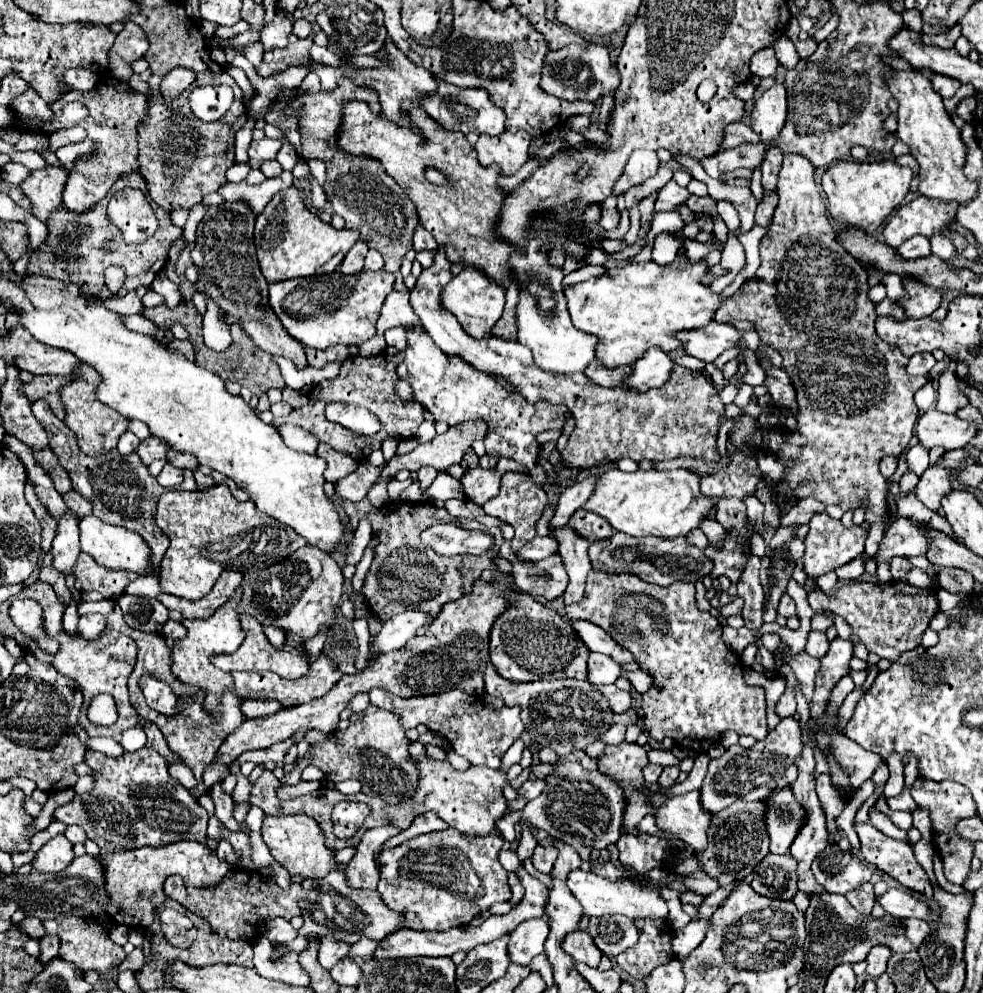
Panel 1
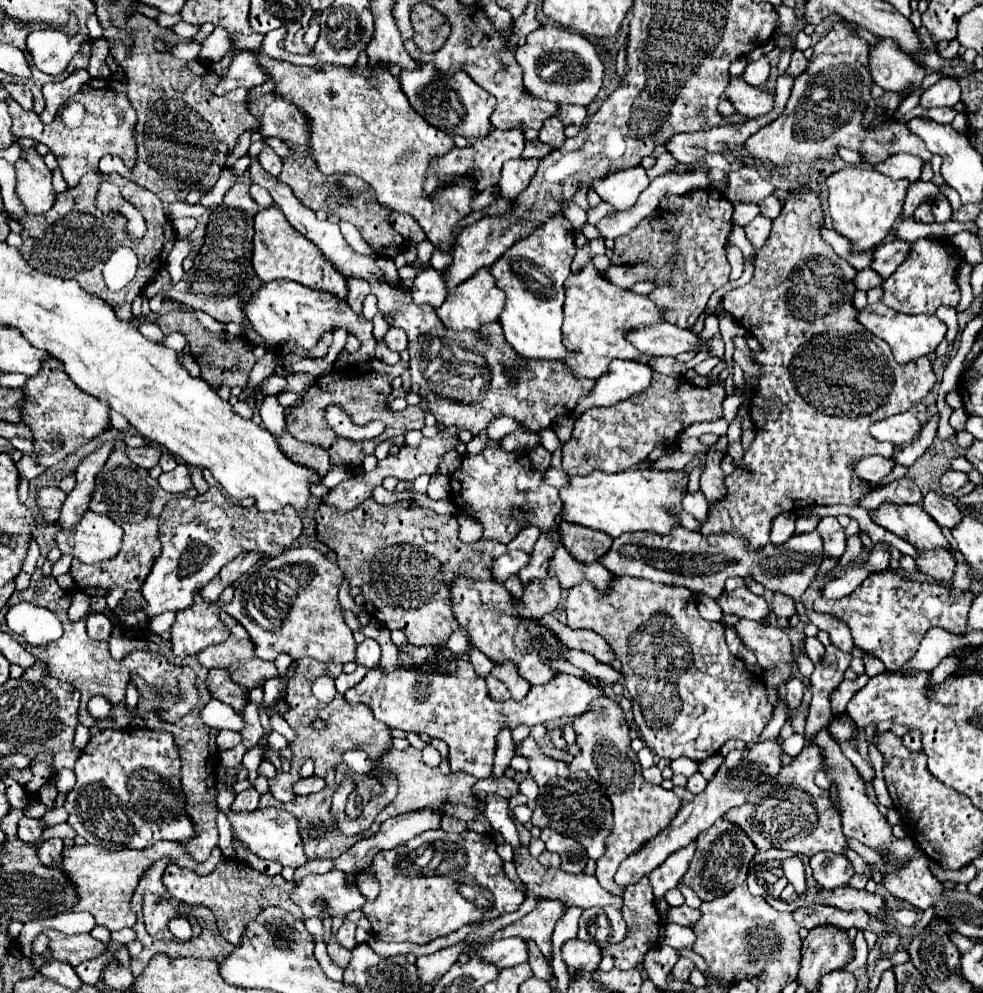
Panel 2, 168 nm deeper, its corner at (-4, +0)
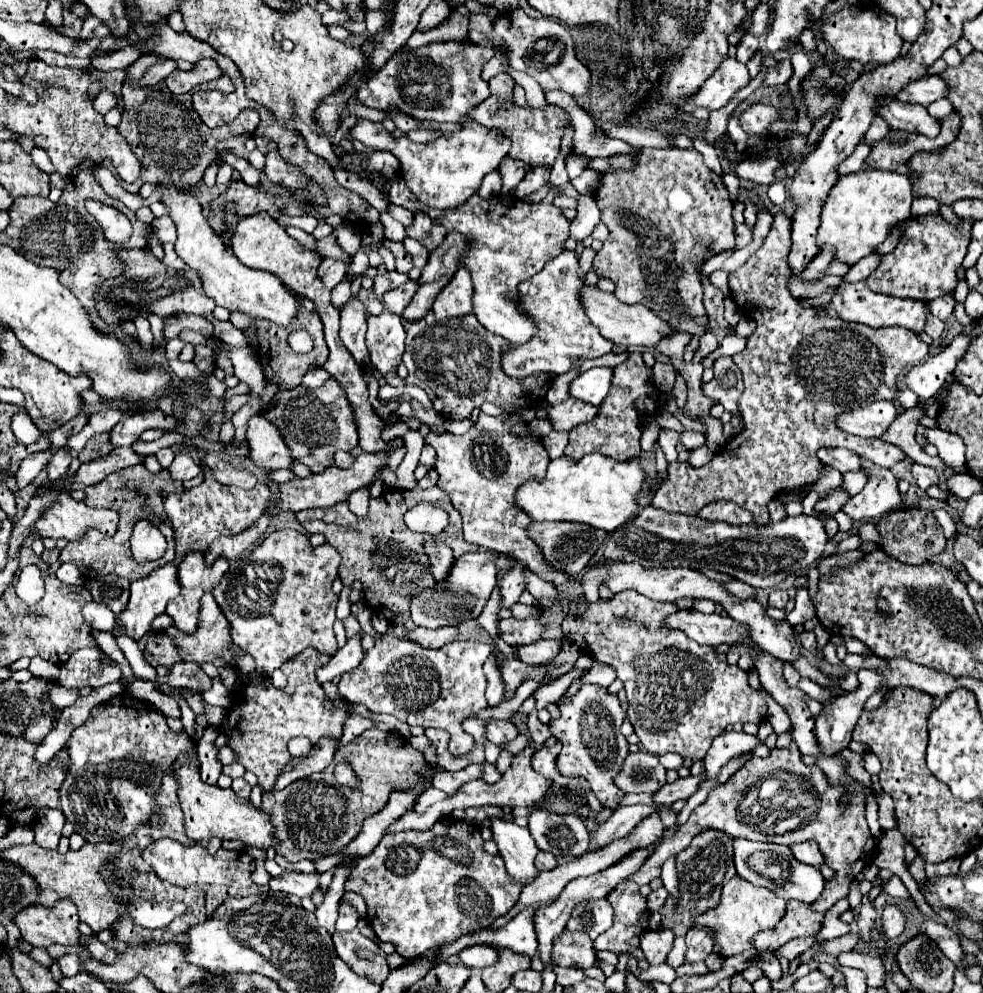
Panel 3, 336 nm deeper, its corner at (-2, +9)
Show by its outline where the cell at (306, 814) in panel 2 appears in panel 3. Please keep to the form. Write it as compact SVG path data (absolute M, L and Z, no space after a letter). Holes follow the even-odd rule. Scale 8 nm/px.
M376 727L366 729L360 737L340 747L334 761L322 773L298 779L284 787L284 791L266 791L262 795L262 809L274 825L276 853L284 855L292 863L334 855L358 835L360 823L368 815L374 815L384 807L390 791L396 791L396 787L412 787L420 771L424 771L424 761L420 759L420 751L416 751L408 739L396 733L384 733ZM342 761L354 769L354 775L360 781L356 789L336 781L334 767Z

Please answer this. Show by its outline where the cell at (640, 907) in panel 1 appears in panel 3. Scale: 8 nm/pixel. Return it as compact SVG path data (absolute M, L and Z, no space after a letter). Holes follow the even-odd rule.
M504 817L490 819L492 839L498 845L498 853L502 855L508 873L514 879L524 879L532 883L538 875L534 867L534 857L538 847L527 827L518 827L514 821Z

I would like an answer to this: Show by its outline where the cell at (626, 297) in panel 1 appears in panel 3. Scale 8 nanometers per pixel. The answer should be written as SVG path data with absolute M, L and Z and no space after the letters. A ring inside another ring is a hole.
M562 251L550 259L540 273L520 283L518 287L518 311L534 321L538 333L522 343L510 343L502 351L502 369L508 377L528 377L534 373L568 373L572 365L580 365L582 359L596 359L612 351L614 343L608 343L580 307L580 287L584 281L578 279L578 255L574 251Z

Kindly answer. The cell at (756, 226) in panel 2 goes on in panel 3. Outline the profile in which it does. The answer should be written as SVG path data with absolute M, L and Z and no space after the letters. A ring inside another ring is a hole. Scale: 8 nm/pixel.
M744 223L736 227L736 245L732 247L732 251L738 251L742 247L746 247L752 241L752 229L748 229Z

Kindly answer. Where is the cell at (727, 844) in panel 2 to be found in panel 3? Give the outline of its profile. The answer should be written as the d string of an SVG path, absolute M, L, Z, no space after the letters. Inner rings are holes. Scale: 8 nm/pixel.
M704 831L696 835L692 843L678 855L676 871L682 903L678 903L678 899L668 897L664 907L660 909L660 915L662 915L662 929L670 929L674 931L676 937L680 937L686 935L686 931L694 925L698 915L706 913L708 909L714 909L720 903L720 889L722 889L720 883L736 875L732 863L732 837L724 835L722 831Z

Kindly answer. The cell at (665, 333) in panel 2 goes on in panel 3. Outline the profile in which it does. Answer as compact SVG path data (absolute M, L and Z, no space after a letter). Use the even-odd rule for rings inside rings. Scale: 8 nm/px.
M584 285L580 289L580 303L582 303L586 315L592 319L592 323L600 329L600 335L622 347L630 347L630 345L654 347L662 337L672 333L672 329L668 329L668 323L664 323L660 317L656 317L652 311L648 311L648 307L628 305L628 303L620 301L614 293L606 293L598 287Z

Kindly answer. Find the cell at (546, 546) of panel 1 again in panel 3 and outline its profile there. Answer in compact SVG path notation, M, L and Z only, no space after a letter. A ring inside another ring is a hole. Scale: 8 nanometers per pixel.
M476 551L476 553L466 553L462 557L456 557L446 579L434 585L434 593L430 595L416 595L410 601L410 617L416 625L420 627L428 627L428 629L436 629L436 627L444 627L444 625L460 625L466 619L476 619L492 589L496 587L496 553L492 551Z

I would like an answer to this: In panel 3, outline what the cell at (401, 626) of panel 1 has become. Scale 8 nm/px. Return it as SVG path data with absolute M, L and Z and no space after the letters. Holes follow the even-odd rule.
M354 635L336 655L332 655L332 659L326 665L316 669L316 681L322 685L322 683L332 681L334 677L342 675L344 671L352 671L352 667L356 667L356 663L360 663L360 655L364 655L362 637Z

